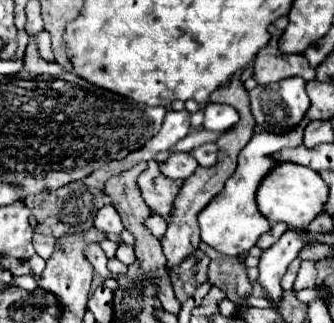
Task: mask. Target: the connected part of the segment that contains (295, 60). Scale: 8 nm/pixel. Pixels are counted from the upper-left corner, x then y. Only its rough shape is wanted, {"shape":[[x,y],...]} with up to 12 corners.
{"shape":[[272,26],[272,40],[258,52],[258,84],[290,76],[314,80],[314,68],[302,54],[278,52],[282,30]]}

